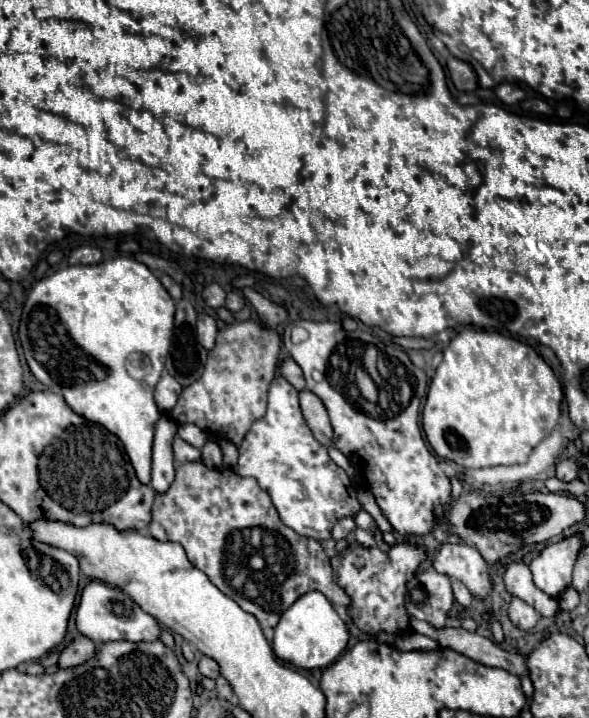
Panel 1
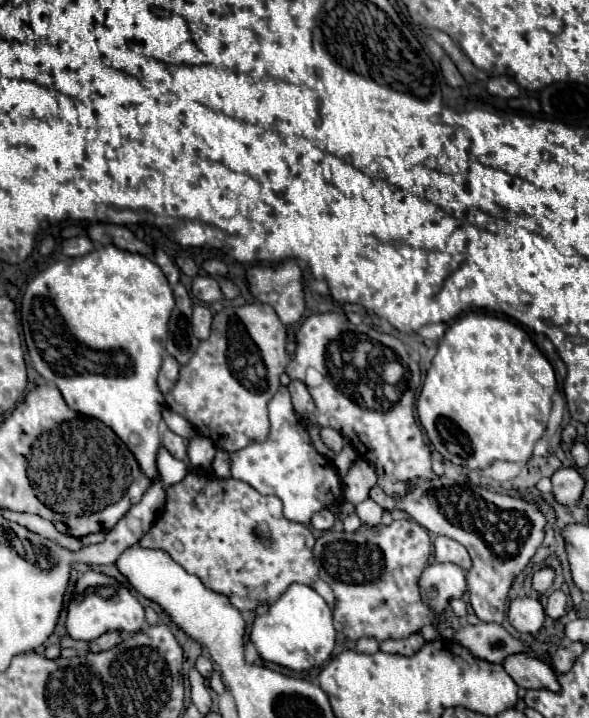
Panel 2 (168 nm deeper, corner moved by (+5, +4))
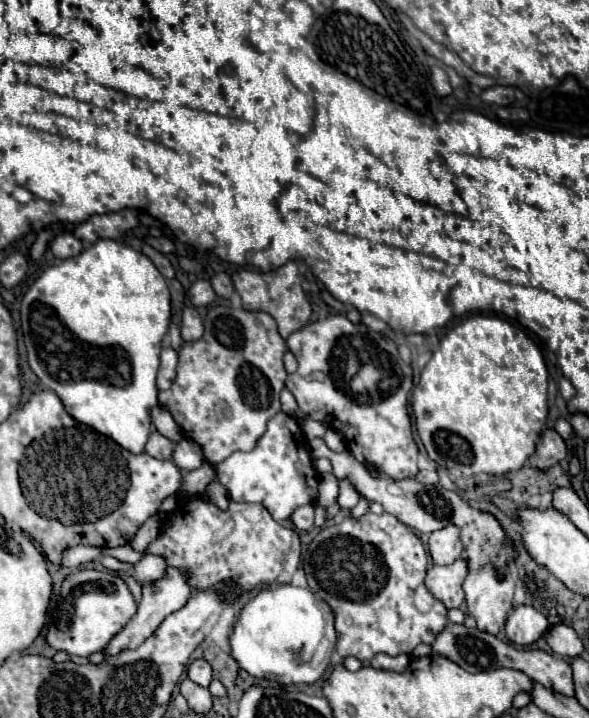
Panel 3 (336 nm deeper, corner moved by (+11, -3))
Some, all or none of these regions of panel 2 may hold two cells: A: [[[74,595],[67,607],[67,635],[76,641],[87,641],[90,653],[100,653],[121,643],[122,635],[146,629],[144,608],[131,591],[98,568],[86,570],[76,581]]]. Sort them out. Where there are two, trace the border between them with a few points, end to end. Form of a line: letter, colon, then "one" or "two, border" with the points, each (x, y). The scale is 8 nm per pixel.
A: two, border (121, 635), (116, 631), (104, 632), (88, 642)

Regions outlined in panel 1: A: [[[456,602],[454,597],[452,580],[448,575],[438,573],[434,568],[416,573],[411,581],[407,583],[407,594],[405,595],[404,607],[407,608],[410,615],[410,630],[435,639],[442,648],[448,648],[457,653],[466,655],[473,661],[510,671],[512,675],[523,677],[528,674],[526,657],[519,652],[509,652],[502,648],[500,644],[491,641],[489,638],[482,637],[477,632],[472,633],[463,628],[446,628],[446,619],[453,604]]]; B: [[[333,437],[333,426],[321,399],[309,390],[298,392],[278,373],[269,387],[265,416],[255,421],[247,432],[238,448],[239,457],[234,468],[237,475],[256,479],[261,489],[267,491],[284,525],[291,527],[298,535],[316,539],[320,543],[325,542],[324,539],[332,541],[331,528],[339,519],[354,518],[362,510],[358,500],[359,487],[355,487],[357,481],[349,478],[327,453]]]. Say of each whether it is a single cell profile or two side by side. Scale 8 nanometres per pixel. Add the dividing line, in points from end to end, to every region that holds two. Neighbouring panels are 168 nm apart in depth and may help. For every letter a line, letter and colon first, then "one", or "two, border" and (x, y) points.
A: two, border (410, 618), (426, 620), (437, 628), (445, 628)
B: two, border (299, 392), (299, 406), (304, 422), (310, 432), (327, 447)

